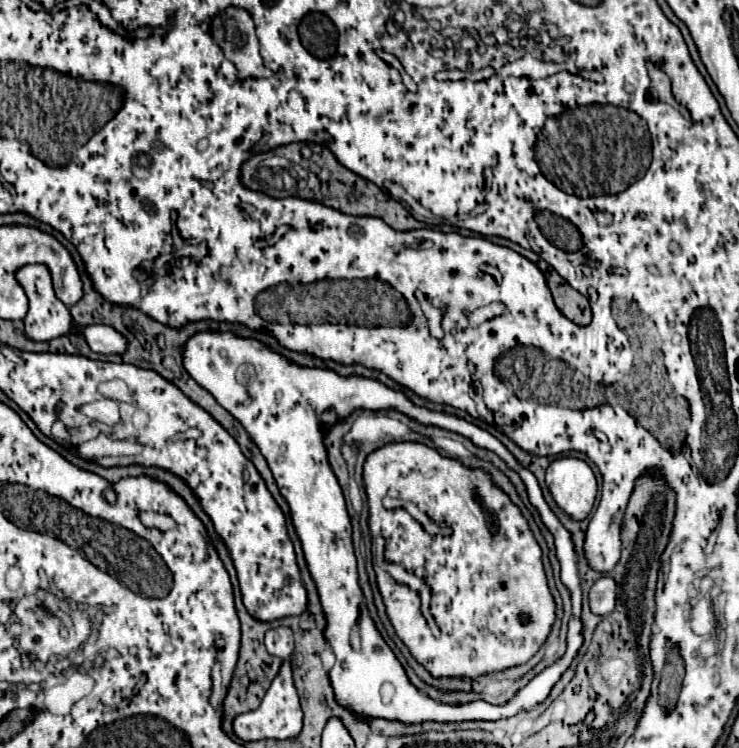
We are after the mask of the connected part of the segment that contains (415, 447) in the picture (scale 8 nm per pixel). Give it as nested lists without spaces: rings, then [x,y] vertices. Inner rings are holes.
[[[401,441],[401,443],[387,443],[379,449],[375,449],[373,453],[367,455],[365,459],[365,465],[363,465],[363,485],[365,485],[365,493],[367,493],[367,503],[369,503],[369,527],[379,527],[383,539],[385,539],[385,559],[391,561],[391,563],[399,563],[401,567],[405,567],[407,571],[413,571],[417,577],[421,577],[429,589],[431,589],[431,615],[441,631],[441,639],[435,639],[425,617],[421,615],[419,607],[417,607],[417,599],[415,599],[415,593],[409,591],[407,587],[395,583],[389,575],[385,575],[381,569],[375,569],[375,577],[377,577],[377,587],[379,587],[379,593],[383,597],[383,603],[385,603],[385,609],[387,609],[387,617],[397,633],[397,637],[407,645],[407,649],[411,651],[411,655],[435,677],[435,679],[441,679],[441,677],[459,677],[459,679],[477,679],[481,675],[489,675],[489,673],[495,673],[495,671],[505,671],[509,667],[517,667],[517,665],[525,665],[545,643],[545,639],[549,637],[551,633],[551,627],[555,623],[555,599],[551,595],[551,589],[549,589],[549,583],[547,583],[547,575],[545,575],[545,569],[543,569],[543,551],[527,523],[527,519],[523,517],[521,509],[507,497],[507,493],[497,487],[491,479],[491,475],[485,471],[485,469],[471,469],[467,465],[463,465],[459,459],[451,459],[451,457],[441,457],[437,449],[433,447],[427,447],[423,443],[417,443],[417,441]],[[389,495],[389,497],[401,497],[401,499],[407,499],[411,503],[415,503],[419,509],[423,509],[433,521],[439,521],[439,523],[449,523],[449,527],[453,527],[453,533],[449,537],[443,537],[443,535],[429,535],[405,509],[391,509],[387,511],[383,505],[381,505],[381,499]],[[487,513],[493,513],[495,519],[497,519],[497,531],[491,533],[489,529],[489,521],[487,521]]]

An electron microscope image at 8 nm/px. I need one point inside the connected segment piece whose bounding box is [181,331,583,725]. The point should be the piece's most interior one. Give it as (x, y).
(286, 408)

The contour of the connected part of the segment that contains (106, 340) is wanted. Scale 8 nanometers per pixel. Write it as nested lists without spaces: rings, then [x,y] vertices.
[[[91,325],[83,329],[85,341],[95,353],[103,355],[125,355],[127,339],[119,331],[113,331],[109,325]]]

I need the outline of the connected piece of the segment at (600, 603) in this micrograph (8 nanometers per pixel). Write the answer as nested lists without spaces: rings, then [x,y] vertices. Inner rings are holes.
[[[607,576],[601,577],[589,591],[591,611],[597,615],[607,615],[615,609],[617,601],[617,583]]]

